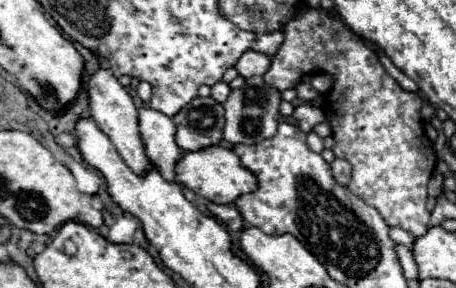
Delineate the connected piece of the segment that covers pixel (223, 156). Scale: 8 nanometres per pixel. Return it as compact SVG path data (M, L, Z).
M204 146L200 150L184 152L174 166L176 182L194 190L198 196L216 202L216 204L232 204L240 192L252 192L256 188L256 176L240 166L238 156L222 146Z

